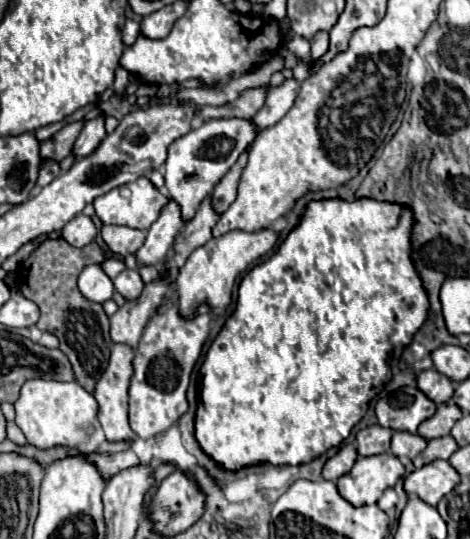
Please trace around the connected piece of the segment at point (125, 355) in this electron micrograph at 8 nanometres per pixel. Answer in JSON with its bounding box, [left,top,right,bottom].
[93,344,137,442]

